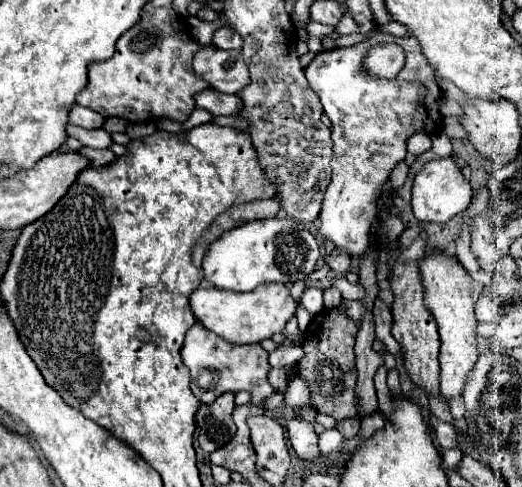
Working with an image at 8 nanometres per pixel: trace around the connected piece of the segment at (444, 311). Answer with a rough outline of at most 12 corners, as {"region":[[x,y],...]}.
{"region":[[456,257],[418,261],[440,335],[440,391],[464,391],[476,365],[482,283]]}

